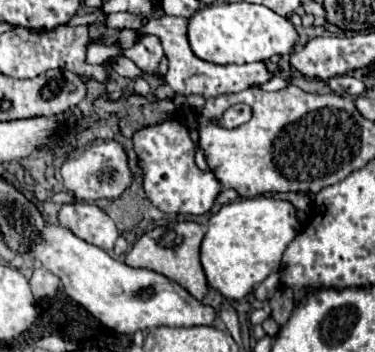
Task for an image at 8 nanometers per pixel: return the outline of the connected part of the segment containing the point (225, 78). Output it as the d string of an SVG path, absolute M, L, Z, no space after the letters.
M160 17L160 19L150 19L142 29L138 29L138 33L152 33L158 35L164 47L164 53L168 57L168 73L164 75L164 85L156 89L156 97L158 99L166 99L166 97L174 97L176 91L190 95L202 95L204 99L214 97L214 95L228 95L228 93L238 93L250 87L258 87L268 83L274 73L266 67L266 63L258 61L258 63L244 63L244 65L216 65L216 63L208 63L198 59L190 45L188 45L188 37L186 37L186 27L188 27L188 19L184 17Z

